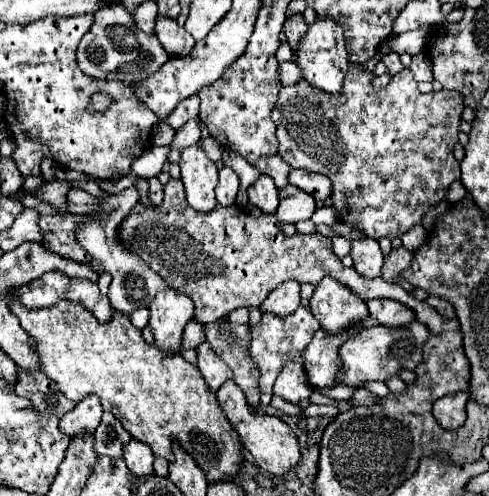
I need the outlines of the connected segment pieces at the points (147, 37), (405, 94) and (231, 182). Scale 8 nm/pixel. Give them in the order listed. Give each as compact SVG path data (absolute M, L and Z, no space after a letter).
M110 4L94 14L94 24L78 46L78 64L82 72L90 78L102 80L122 80L134 84L152 76L166 60L168 54L164 48L160 48L158 38L136 28L132 16L116 4Z
M352 64L340 94L326 94L306 80L300 80L294 86L282 86L272 110L272 120L276 124L280 142L278 154L282 154L282 160L292 168L318 172L332 180L332 202L340 212L340 222L364 230L370 238L392 240L400 238L412 226L422 224L424 212L444 200L448 186L460 178L460 164L454 158L452 148L458 142L464 96L456 90L422 94L410 68L392 76L386 88L374 88L372 78L372 72L364 70L360 64Z
M222 168L220 170L220 182L216 186L216 198L218 198L218 204L220 206L232 206L234 200L236 200L236 194L238 194L238 188L240 188L240 180L236 176L236 172L232 168Z

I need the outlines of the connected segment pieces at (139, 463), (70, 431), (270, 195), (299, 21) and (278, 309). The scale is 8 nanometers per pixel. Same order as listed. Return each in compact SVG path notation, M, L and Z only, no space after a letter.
M130 440L128 446L124 446L124 460L128 470L134 476L146 476L146 474L154 474L152 470L152 462L154 462L154 454L148 446Z
M92 394L90 398L84 398L84 402L78 402L72 412L60 418L60 430L70 438L94 434L94 430L100 424L100 416L102 416L100 400Z
M264 174L248 188L248 198L264 214L274 214L278 208L278 190L276 190L272 178L268 178Z
M296 14L296 16L292 16L292 18L288 18L286 20L286 24L284 24L284 34L286 34L286 38L288 38L288 44L290 44L290 48L292 48L292 52L294 52L294 56L296 56L296 50L298 50L298 40L304 36L304 32L308 30L308 26L304 24L304 18L302 18L302 14Z
M282 282L260 304L260 312L270 312L270 314L284 318L284 316L292 314L298 306L300 306L300 284L298 282Z

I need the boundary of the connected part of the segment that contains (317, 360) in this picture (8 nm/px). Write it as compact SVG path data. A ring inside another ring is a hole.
M364 324L356 326L352 334L340 334L340 338L332 338L330 334L324 334L324 330L318 330L314 334L310 346L302 352L304 370L308 374L310 386L318 390L336 386L336 378L342 372L342 362L338 362L338 350L350 336L354 336L362 328Z

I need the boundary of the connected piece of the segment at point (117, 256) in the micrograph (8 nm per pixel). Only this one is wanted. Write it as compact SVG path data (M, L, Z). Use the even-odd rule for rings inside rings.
M130 186L130 188L122 190L120 194L104 196L102 198L104 212L100 212L98 216L92 216L92 220L88 220L86 224L80 224L76 228L76 236L80 238L80 244L96 260L98 268L112 274L108 298L120 314L132 314L138 308L148 308L158 292L170 288L156 272L148 270L148 266L144 266L144 262L140 262L140 258L136 258L134 254L124 250L122 244L118 244L118 226L124 220L124 216L128 214L128 210L132 210L138 204L138 200L140 200L140 194L138 194L136 186ZM112 210L118 210L118 212L112 212Z

